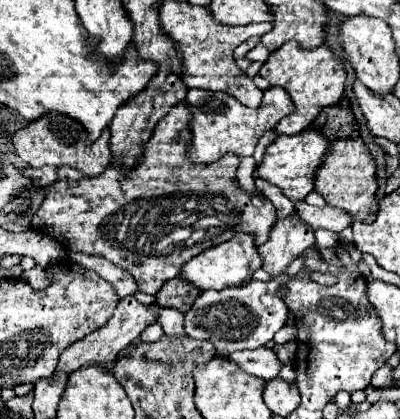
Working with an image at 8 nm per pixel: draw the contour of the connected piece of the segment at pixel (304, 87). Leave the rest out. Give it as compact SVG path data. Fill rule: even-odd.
M288 41L270 55L270 59L260 69L260 75L270 85L286 89L296 105L296 111L290 117L284 117L276 127L276 133L282 135L302 133L324 107L340 101L346 87L346 65L326 45L320 45L318 49L302 49L296 41Z

